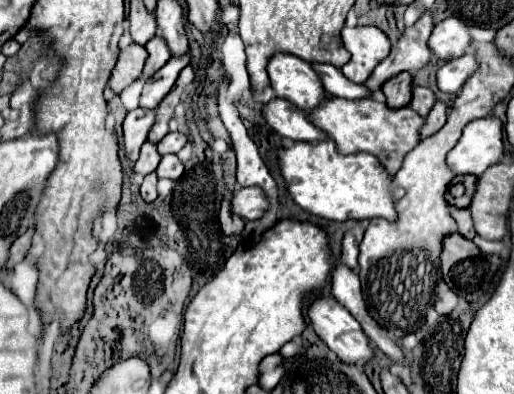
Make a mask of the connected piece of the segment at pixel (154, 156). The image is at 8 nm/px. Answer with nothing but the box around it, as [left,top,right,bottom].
[133,142,161,176]

